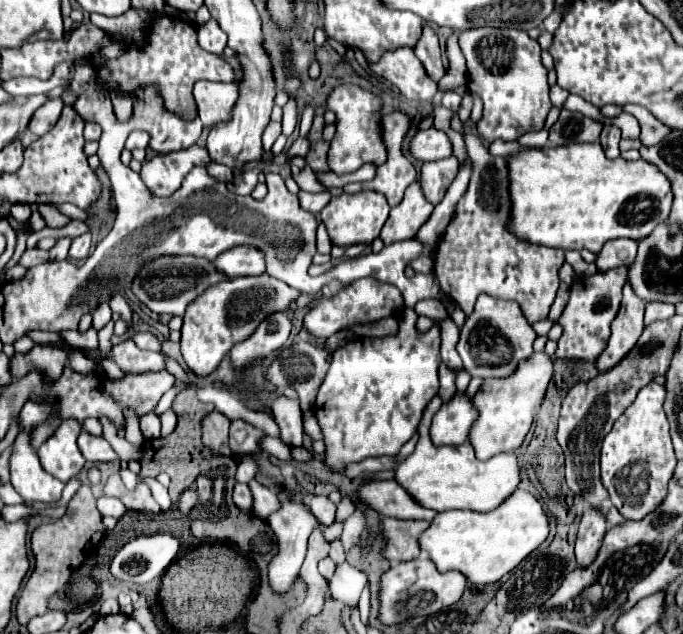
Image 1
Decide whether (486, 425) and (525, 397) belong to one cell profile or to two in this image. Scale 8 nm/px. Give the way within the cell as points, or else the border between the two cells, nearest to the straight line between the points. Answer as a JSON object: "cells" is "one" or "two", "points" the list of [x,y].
{"cells":"one","points":[[503,415]]}

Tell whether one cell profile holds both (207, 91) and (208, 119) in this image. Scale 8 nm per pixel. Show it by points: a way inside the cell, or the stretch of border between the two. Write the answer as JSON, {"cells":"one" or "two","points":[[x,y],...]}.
{"cells":"one","points":[[210,105]]}

